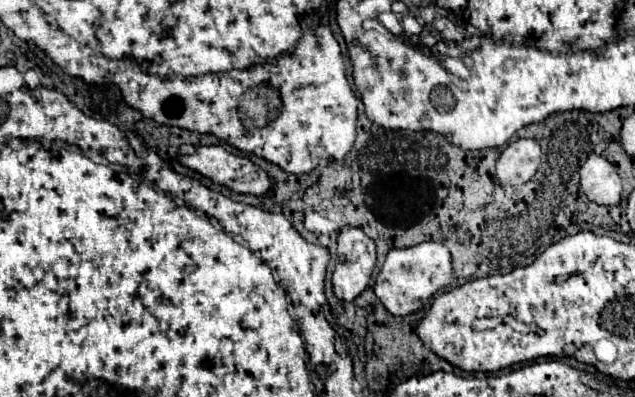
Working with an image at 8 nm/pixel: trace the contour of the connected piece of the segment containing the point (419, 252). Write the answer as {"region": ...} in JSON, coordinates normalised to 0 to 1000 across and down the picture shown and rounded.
{"region":[[[665,610],[649,625],[630,625],[630,630],[624,625],[611,635],[598,690],[592,695],[589,741],[617,796],[639,796],[661,781],[683,736],[706,720],[709,695],[712,695],[709,635],[702,630],[699,615]]]}

